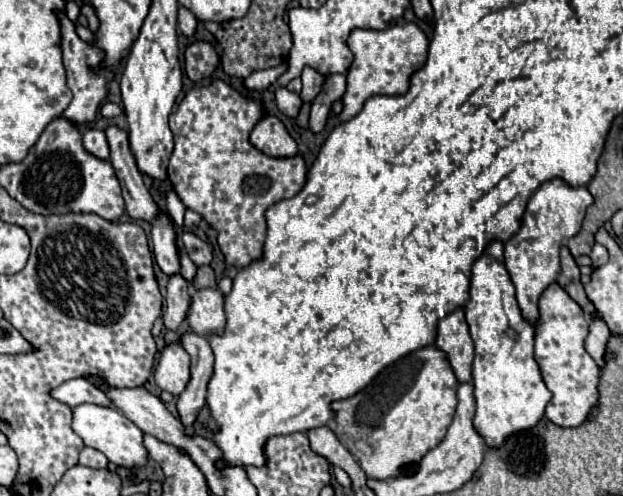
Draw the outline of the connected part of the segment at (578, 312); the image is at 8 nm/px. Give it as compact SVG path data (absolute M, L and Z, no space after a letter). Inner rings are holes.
M551 283L539 297L539 319L535 333L535 361L541 367L543 381L553 393L545 415L561 427L581 425L593 405L597 403L597 381L599 367L585 351L585 337L589 333L589 323L583 317L583 309L575 303L565 289Z

